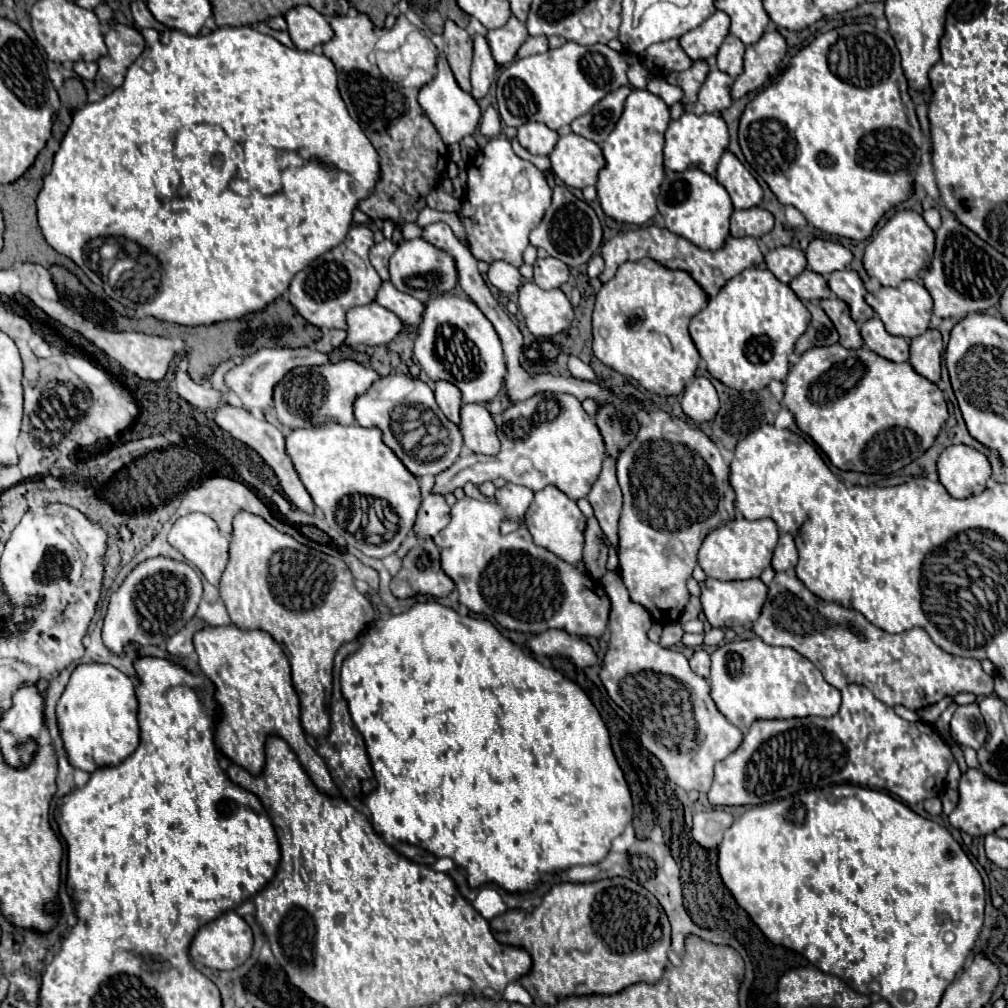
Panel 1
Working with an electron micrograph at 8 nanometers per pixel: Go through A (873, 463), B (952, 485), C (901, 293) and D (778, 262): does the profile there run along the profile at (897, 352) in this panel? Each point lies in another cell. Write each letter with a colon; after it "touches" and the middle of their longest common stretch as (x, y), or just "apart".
A: touches (883, 357)
B: apart
C: touches (888, 331)
D: apart

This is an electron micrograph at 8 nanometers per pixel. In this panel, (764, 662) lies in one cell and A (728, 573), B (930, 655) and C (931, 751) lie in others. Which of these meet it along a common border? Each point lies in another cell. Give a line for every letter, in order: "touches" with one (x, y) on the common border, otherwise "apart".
A: apart
B: touches (801, 655)
C: touches (798, 717)

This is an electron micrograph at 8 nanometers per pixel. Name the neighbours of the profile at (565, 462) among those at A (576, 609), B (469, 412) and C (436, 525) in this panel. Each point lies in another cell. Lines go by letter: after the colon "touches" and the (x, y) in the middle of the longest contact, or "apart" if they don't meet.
A: touches (522, 485)
B: touches (487, 454)
C: touches (432, 491)

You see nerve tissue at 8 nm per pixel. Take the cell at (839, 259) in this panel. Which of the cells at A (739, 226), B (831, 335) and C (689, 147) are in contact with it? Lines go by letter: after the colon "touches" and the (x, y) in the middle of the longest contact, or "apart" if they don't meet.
A: apart
B: apart
C: apart

